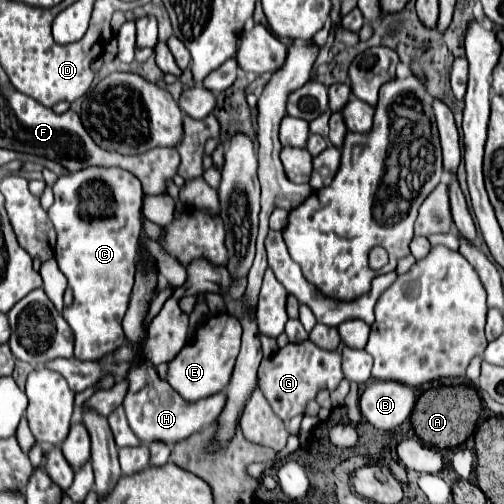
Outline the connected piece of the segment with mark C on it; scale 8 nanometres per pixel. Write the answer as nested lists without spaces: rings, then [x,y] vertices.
[[[89,166],[61,176],[53,194],[55,204],[49,208],[49,220],[57,232],[55,258],[73,290],[73,304],[63,308],[63,318],[75,334],[75,358],[101,360],[125,344],[121,320],[135,276],[133,264],[141,234],[141,182],[123,168]]]

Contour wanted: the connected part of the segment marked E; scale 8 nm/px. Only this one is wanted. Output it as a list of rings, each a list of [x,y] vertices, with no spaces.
[[[219,314],[209,318],[205,324],[197,328],[197,338],[189,342],[177,356],[175,360],[169,362],[169,374],[167,382],[181,394],[185,400],[195,402],[207,396],[213,396],[229,384],[235,358],[239,354],[241,346],[241,324],[237,318],[229,314]]]

